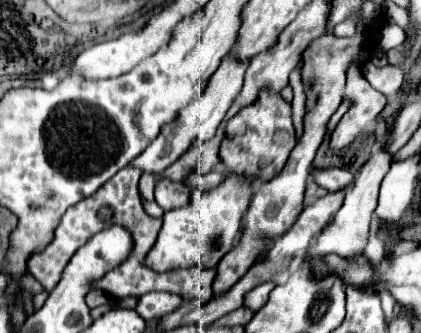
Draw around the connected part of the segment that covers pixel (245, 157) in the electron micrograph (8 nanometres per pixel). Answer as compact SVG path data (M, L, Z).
M264 93L254 105L244 107L232 121L228 121L226 137L220 145L220 157L230 175L268 181L282 171L294 145L296 133L292 125L290 103L286 103L280 95Z

